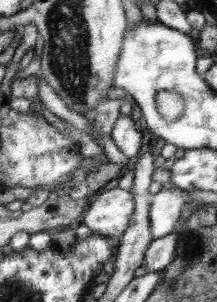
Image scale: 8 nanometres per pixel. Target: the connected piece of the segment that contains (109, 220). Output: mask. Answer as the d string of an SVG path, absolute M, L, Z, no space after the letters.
M119 187L99 193L83 213L80 223L85 224L92 234L120 240L130 228L133 211L137 210L131 195Z

